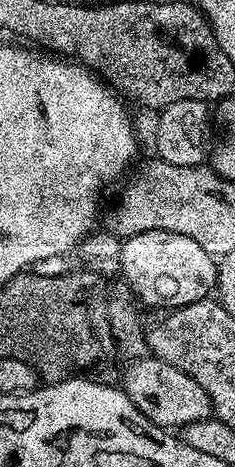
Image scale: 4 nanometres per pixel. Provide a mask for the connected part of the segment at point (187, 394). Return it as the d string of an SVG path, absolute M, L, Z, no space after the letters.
M147 355L133 361L131 365L125 366L121 377L120 388L128 395L128 399L132 399L136 411L140 411L140 415L161 429L170 431L211 416L210 400L204 387L200 387L192 375L172 367L172 363L164 363L159 357Z

